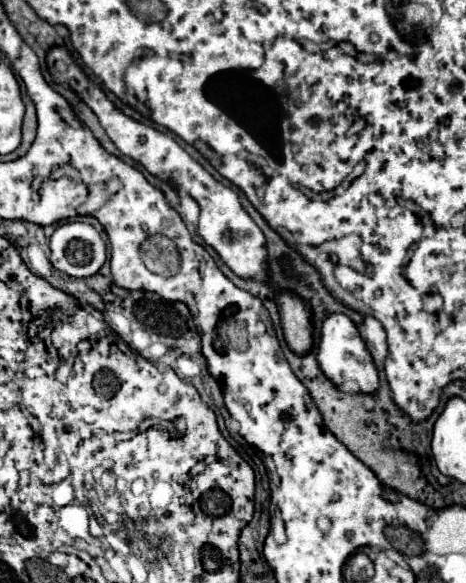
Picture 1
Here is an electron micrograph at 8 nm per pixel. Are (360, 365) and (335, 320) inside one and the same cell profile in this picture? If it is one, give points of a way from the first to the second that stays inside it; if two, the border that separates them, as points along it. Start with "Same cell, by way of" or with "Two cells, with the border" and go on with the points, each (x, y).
Same cell, by way of (343, 364)

